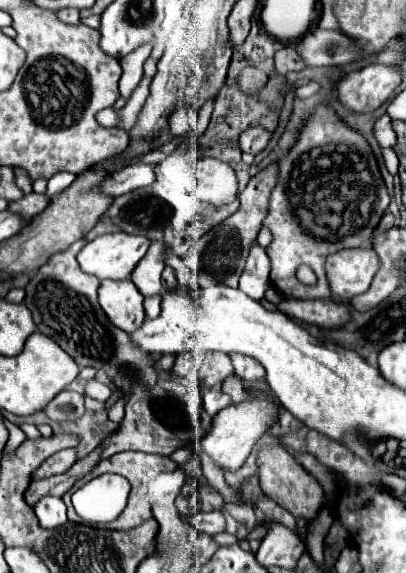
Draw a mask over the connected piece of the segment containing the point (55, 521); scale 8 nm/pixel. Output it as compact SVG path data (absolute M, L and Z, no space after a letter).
M47 495L39 500L39 503L34 508L34 513L39 524L45 529L55 529L55 527L67 523L65 503L51 495Z

